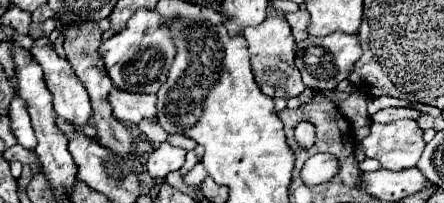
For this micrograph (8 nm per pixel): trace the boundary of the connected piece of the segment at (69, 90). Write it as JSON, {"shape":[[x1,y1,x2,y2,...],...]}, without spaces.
{"shape":[[48,38,36,40,30,52,44,70,46,86,54,96,56,114,76,128,84,128,90,120,90,98,84,84,72,72,70,62,60,58,52,46,48,46]]}

